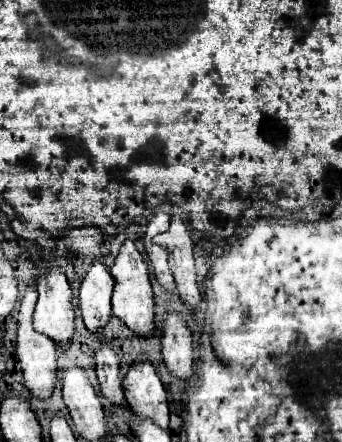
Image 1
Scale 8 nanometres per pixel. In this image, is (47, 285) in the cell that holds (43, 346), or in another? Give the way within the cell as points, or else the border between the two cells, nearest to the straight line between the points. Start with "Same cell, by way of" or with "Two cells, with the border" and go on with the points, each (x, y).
Two cells, with the border (35, 282), (39, 292), (39, 298), (33, 313), (34, 328), (38, 332), (41, 332), (42, 334), (48, 336), (48, 338), (51, 338), (57, 344)

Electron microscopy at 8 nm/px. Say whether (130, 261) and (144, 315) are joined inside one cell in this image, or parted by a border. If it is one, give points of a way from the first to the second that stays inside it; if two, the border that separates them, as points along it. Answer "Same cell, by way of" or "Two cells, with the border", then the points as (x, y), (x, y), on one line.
Same cell, by way of (135, 289)

